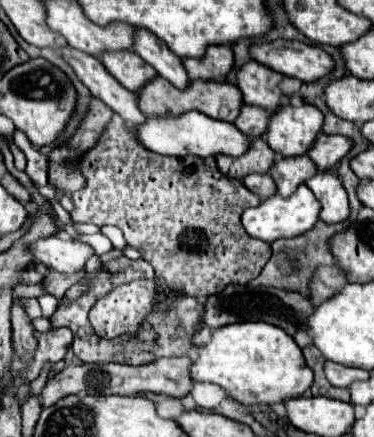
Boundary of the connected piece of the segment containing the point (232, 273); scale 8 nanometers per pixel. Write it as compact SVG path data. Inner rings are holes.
M114 115L112 121L104 127L100 141L96 141L96 145L88 149L76 163L86 179L86 185L84 189L70 193L74 203L74 211L70 213L72 219L76 223L82 223L84 219L94 219L98 227L118 227L124 233L126 243L138 249L142 259L154 267L156 283L170 293L208 297L220 293L228 283L246 285L248 281L256 279L268 263L272 249L268 243L254 239L244 231L240 215L244 209L256 207L260 199L252 191L248 191L240 179L224 177L214 157L164 157L148 153L144 147L136 145L134 139L130 139L126 133L120 133L120 119L122 117Z

